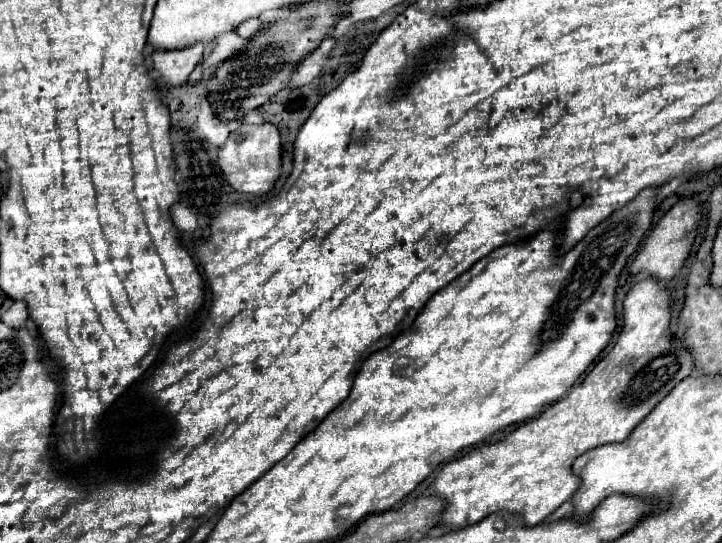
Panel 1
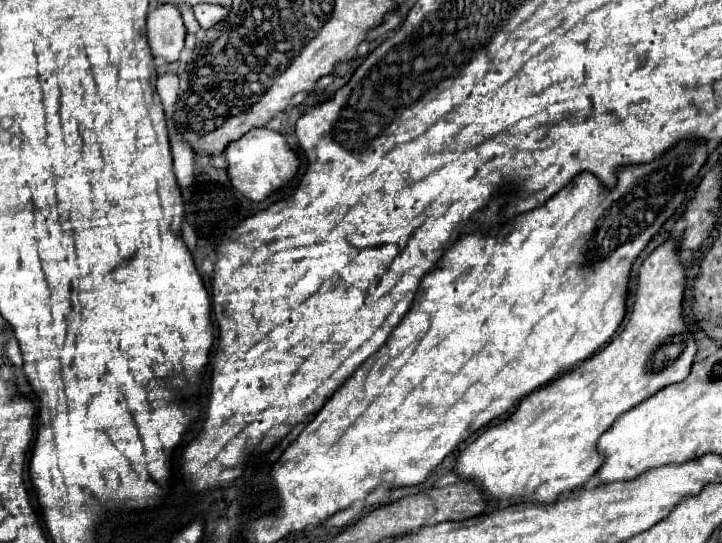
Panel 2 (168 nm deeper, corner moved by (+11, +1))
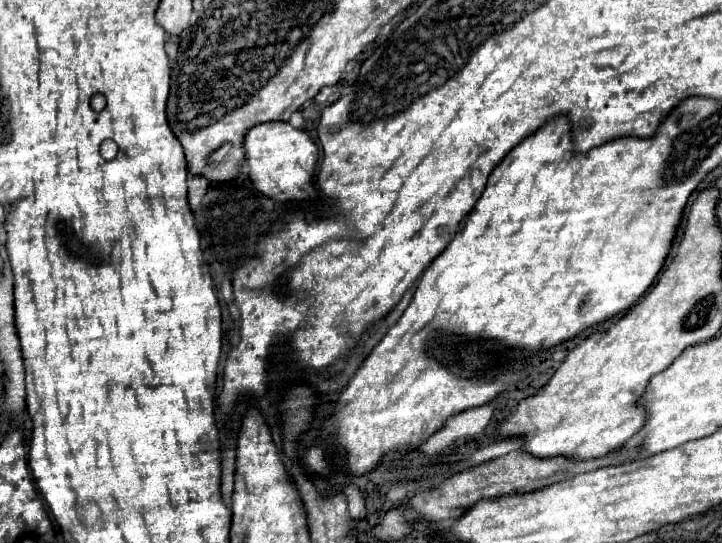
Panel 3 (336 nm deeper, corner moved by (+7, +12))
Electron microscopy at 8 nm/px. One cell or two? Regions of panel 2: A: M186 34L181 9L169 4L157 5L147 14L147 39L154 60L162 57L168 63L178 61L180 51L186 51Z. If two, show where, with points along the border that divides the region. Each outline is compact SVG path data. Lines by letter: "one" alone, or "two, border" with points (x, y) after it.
A: one

